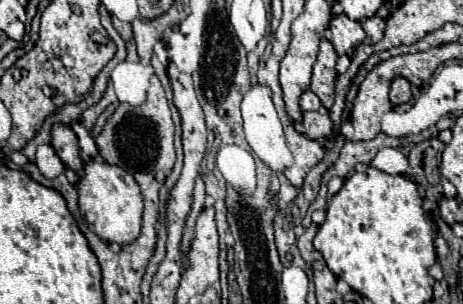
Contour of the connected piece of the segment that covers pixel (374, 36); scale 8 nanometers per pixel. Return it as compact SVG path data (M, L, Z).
M370 17L370 19L366 19L364 21L364 31L366 31L366 39L364 39L364 43L366 45L374 45L374 43L378 43L380 39L382 39L382 35L384 35L384 19L380 19L380 17Z

